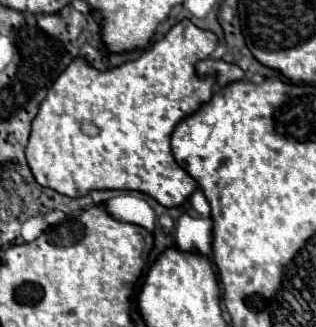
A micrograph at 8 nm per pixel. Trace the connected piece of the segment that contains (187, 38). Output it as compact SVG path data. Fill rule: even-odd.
M183 19L171 27L167 37L153 43L137 59L115 69L99 71L93 65L87 65L85 59L75 57L75 61L71 61L71 65L55 79L33 119L25 153L35 181L67 197L81 197L93 189L133 189L155 197L163 207L181 207L197 189L197 183L175 163L171 153L171 133L177 121L183 121L211 99L215 77L199 77L195 73L195 63L207 59L215 47L215 33L199 29L189 19ZM83 123L93 123L99 133L93 137L85 135L81 131Z

